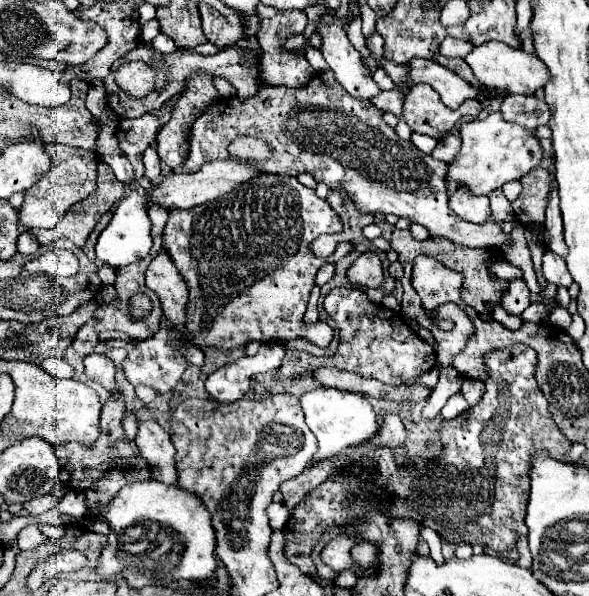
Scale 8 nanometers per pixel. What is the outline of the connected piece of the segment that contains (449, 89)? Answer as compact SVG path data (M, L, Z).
M426 58L410 60L410 82L412 84L418 84L418 82L432 84L432 88L440 94L442 102L448 104L448 108L452 110L456 110L464 100L478 98L482 92L488 92L490 98L504 96L504 92L496 92L490 88L476 88L464 78L460 78L458 74L454 74L452 70L440 66L438 62L426 60Z

